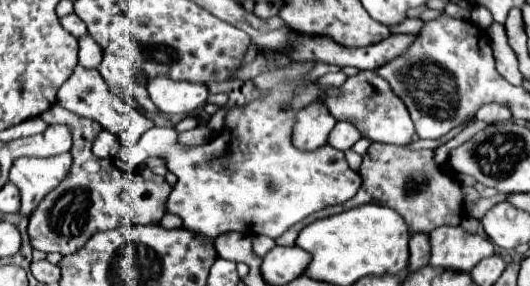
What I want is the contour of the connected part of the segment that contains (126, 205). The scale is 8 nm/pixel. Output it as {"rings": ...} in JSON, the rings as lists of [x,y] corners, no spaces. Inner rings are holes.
{"rings":[[[54,103],[48,111],[40,115],[48,125],[66,125],[72,131],[72,171],[66,179],[42,199],[38,209],[34,211],[28,233],[34,249],[44,253],[60,253],[72,255],[80,251],[88,239],[104,229],[120,227],[126,223],[158,223],[166,213],[166,201],[172,187],[166,183],[164,177],[154,175],[152,179],[144,179],[142,175],[126,173],[116,167],[112,161],[104,161],[94,157],[92,143],[96,135],[102,131],[100,123],[74,115],[72,111]]]}

